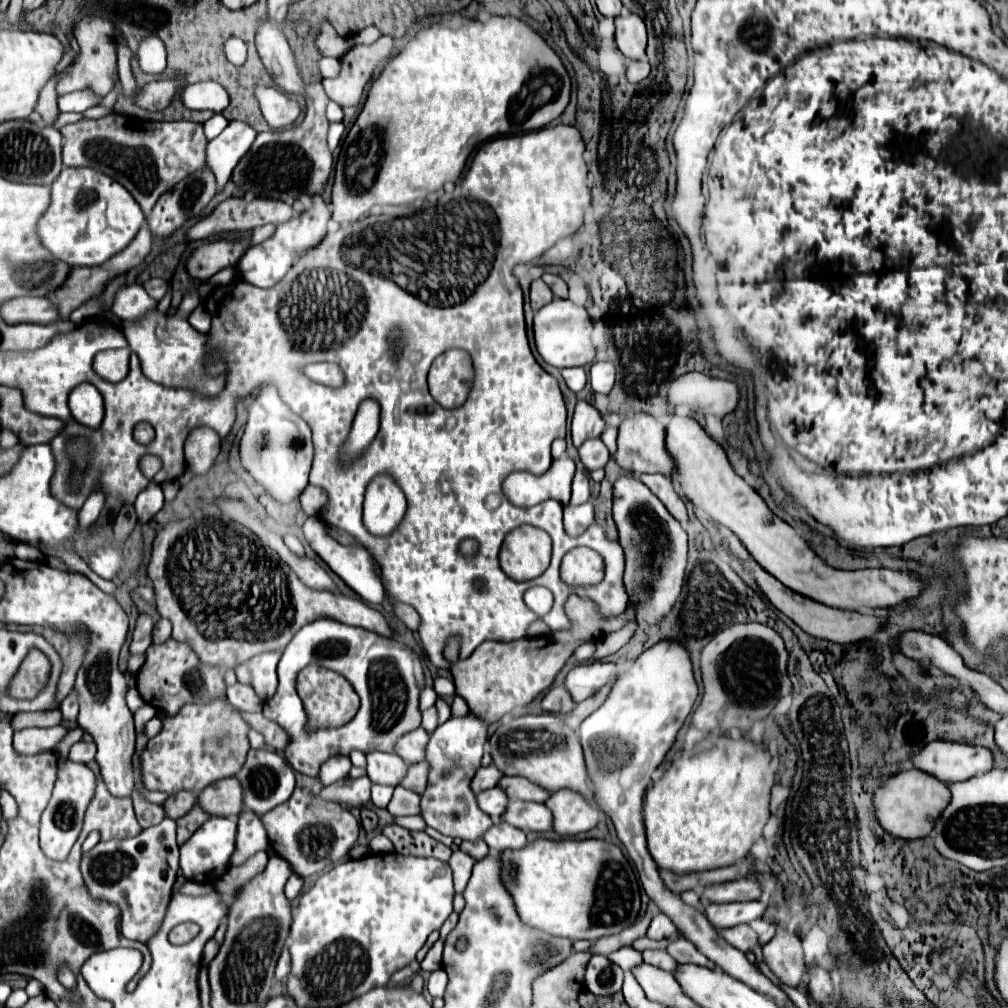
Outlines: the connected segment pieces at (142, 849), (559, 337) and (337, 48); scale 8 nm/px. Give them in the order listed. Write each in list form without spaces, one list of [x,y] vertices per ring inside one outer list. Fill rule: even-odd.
[[[164,819],[132,839],[112,839],[98,843],[82,857],[80,869],[86,887],[94,897],[106,899],[120,907],[120,933],[126,939],[146,943],[162,925],[166,907],[172,897],[172,885],[178,873],[176,823],[172,819]]]
[[[552,299],[534,315],[534,337],[542,359],[558,369],[584,367],[596,357],[592,345],[592,319],[584,307],[574,305],[570,299]]]
[[[324,21],[324,23],[320,25],[320,35],[318,35],[318,39],[316,39],[316,45],[318,45],[318,49],[322,51],[322,55],[326,55],[326,57],[336,57],[336,59],[340,59],[340,57],[348,51],[346,39],[340,37],[328,21]]]

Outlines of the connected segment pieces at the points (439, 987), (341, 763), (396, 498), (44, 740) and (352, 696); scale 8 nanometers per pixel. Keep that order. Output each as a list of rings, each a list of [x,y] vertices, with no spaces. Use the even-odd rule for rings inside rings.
[[[436,969],[430,973],[428,979],[428,991],[432,997],[442,997],[446,991],[446,983],[448,983],[448,975],[444,969]]]
[[[332,757],[332,759],[328,759],[320,769],[322,785],[326,787],[326,785],[332,785],[332,783],[348,777],[350,767],[352,767],[352,763],[350,763],[348,757]]]
[[[376,475],[364,495],[363,523],[374,535],[392,533],[406,513],[406,497],[392,475]]]
[[[56,725],[50,729],[22,729],[14,733],[14,749],[20,755],[38,755],[44,751],[50,751],[64,735],[66,727]]]
[[[318,665],[304,667],[298,673],[296,691],[300,695],[306,717],[308,717],[308,725],[306,725],[308,731],[316,731],[316,729],[324,729],[324,727],[342,727],[356,715],[358,705],[360,705],[356,691],[342,675],[338,675],[336,671],[318,667]]]

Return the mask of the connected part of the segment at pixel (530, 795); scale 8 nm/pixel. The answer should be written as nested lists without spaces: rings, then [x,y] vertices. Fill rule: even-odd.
[[[504,775],[500,779],[500,785],[504,789],[504,793],[508,793],[508,799],[522,799],[522,801],[538,801],[544,803],[548,799],[548,791],[530,783],[524,777],[508,777]]]

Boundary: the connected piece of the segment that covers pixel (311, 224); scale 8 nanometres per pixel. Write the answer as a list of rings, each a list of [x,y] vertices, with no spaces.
[[[320,195],[314,197],[314,203],[310,209],[302,211],[300,215],[292,217],[290,221],[278,225],[274,237],[270,237],[268,241],[256,245],[256,247],[250,247],[238,262],[238,269],[242,279],[256,287],[272,287],[276,285],[284,275],[286,271],[292,267],[292,263],[296,261],[296,257],[300,253],[306,253],[308,249],[316,247],[322,237],[326,235],[326,223],[330,219],[330,213],[328,213],[328,203],[324,203],[324,199]]]

